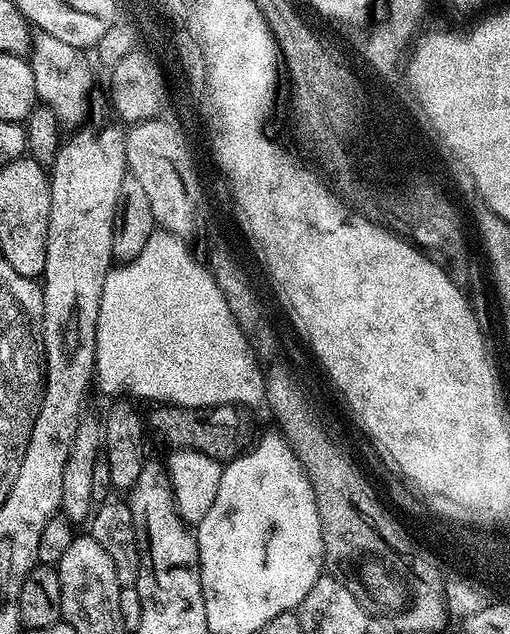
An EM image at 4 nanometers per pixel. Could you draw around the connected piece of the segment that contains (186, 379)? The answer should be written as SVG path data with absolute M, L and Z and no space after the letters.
M156 230L152 237L146 242L146 246L136 259L123 263L121 266L113 267L106 278L106 286L102 286L102 302L98 310L98 326L96 327L96 371L95 381L102 391L111 398L119 397L122 391L133 392L136 396L141 396L144 400L156 400L152 402L167 402L172 406L181 408L215 408L221 404L234 404L237 406L249 406L260 396L260 386L264 383L265 373L260 371L257 364L257 353L248 344L249 337L238 326L234 315L230 312L226 300L223 298L222 290L215 284L213 273L207 267L192 257L192 252L187 248L185 241L173 234Z

